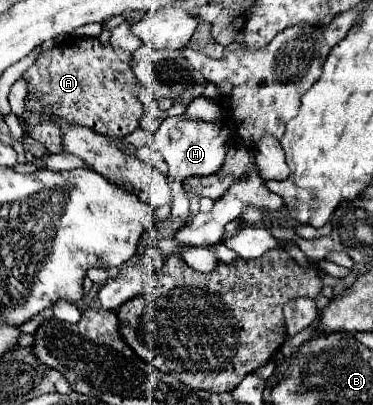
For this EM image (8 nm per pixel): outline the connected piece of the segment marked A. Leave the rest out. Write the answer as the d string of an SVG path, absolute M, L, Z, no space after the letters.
M68 38L56 48L42 52L24 78L28 80L28 94L42 94L40 102L26 102L26 108L30 112L42 112L44 118L36 128L26 128L26 132L44 144L52 154L62 152L62 142L60 128L48 120L48 110L112 138L122 138L134 132L140 126L144 104L134 94L138 80L130 70L130 58L130 52L102 46L98 38Z

